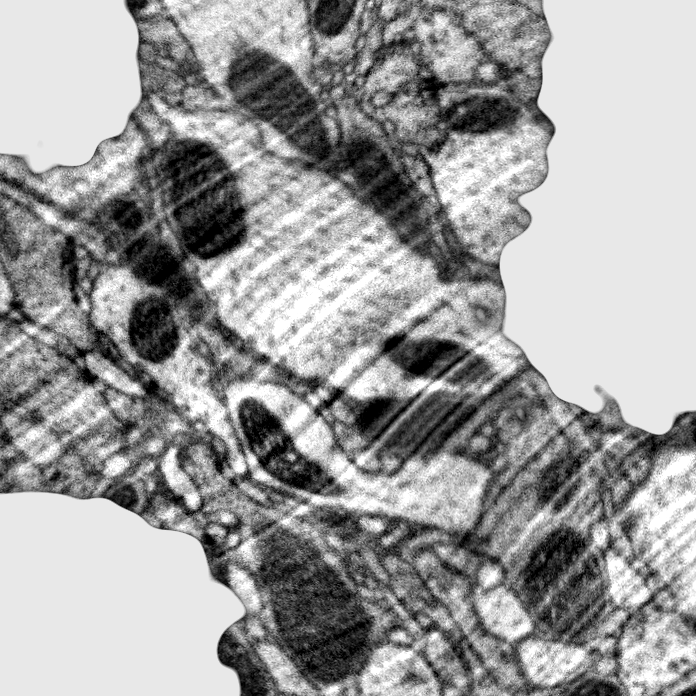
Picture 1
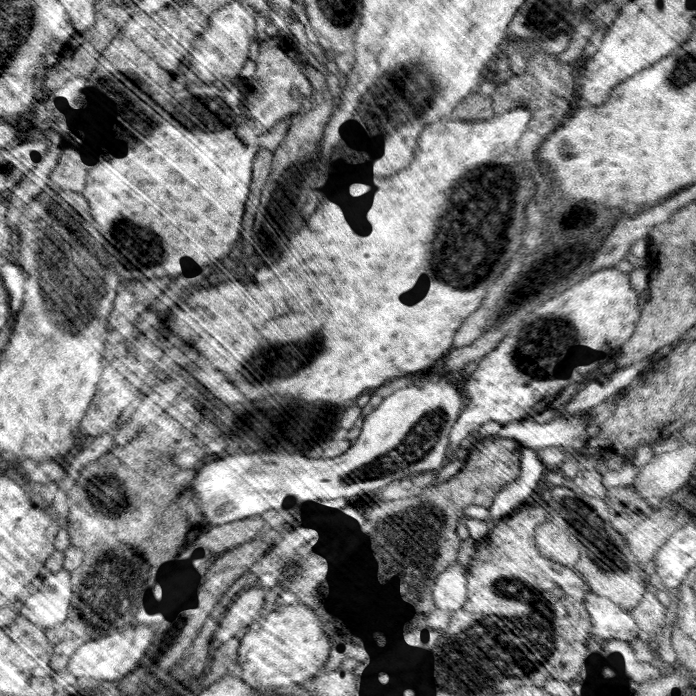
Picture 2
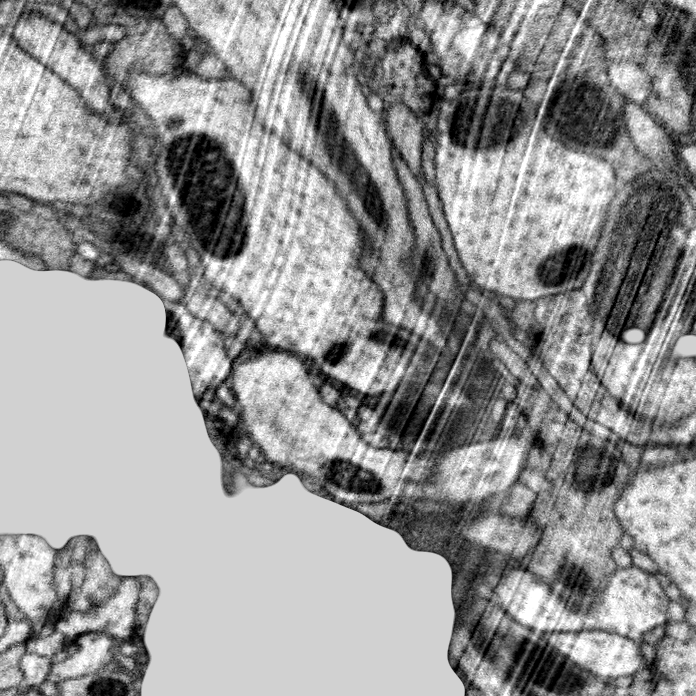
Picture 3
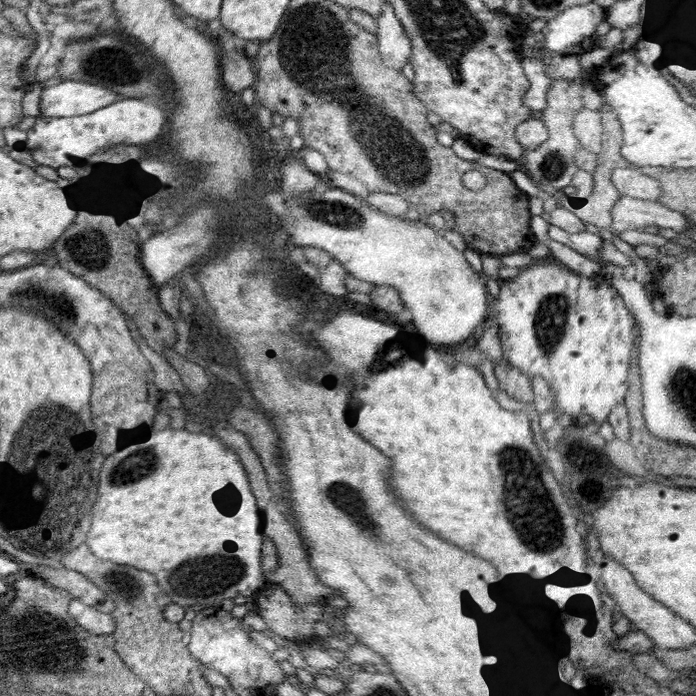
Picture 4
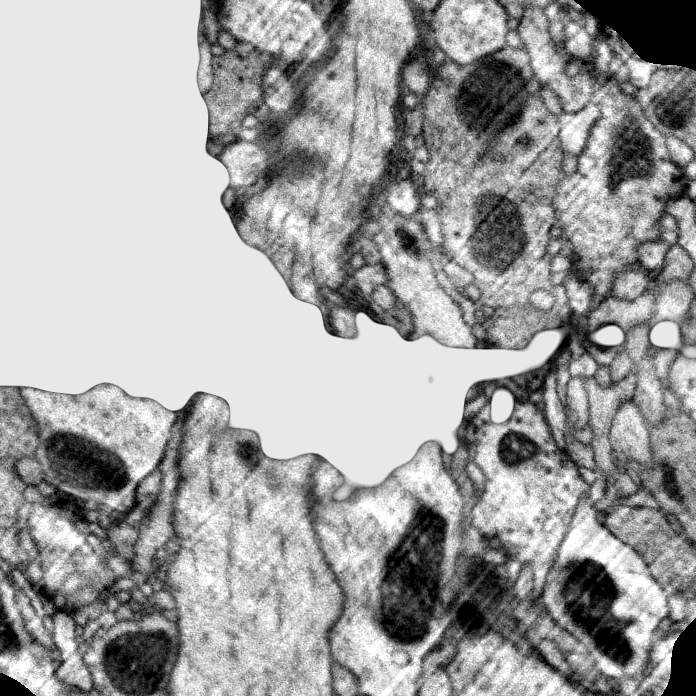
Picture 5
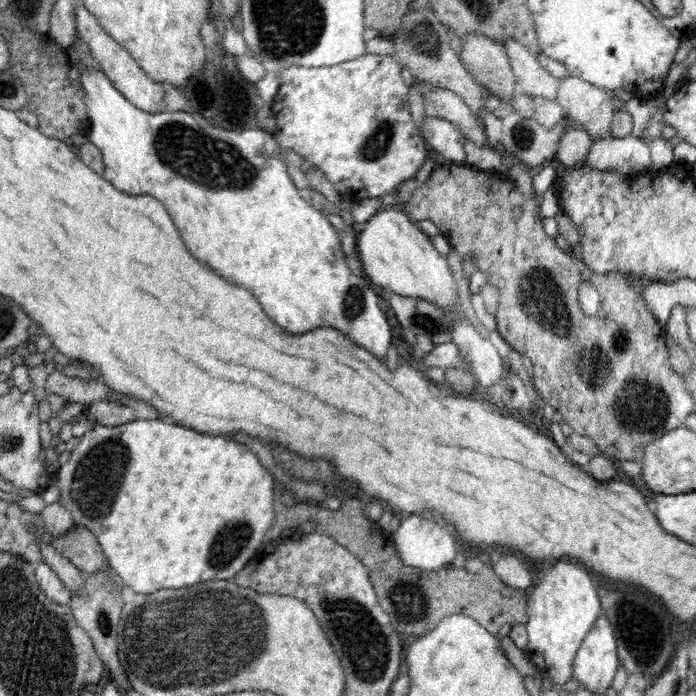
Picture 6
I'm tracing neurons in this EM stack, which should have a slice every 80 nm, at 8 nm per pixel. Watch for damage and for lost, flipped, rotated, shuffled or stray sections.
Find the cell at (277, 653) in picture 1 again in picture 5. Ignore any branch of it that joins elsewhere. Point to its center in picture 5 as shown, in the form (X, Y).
(547, 64)

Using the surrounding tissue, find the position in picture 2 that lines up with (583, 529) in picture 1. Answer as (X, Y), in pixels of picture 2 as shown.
(91, 547)

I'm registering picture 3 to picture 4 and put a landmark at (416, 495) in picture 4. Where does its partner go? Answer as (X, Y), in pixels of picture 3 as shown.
(325, 219)

